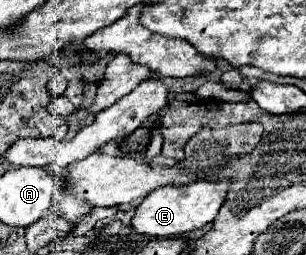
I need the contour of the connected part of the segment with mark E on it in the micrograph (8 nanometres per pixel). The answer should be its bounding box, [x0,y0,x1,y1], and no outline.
[131,179,227,237]

